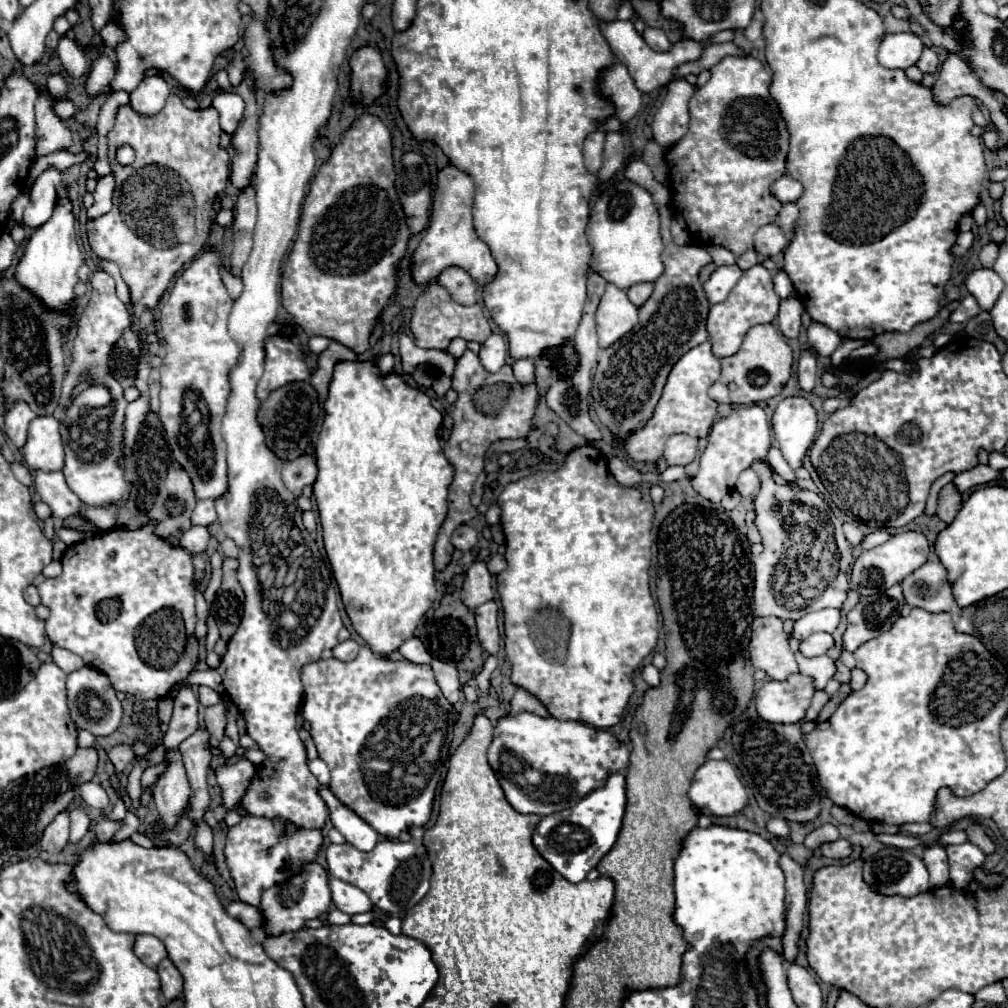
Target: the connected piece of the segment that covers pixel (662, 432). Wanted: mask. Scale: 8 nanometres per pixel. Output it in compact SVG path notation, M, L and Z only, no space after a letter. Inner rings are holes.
M704 341L702 345L694 347L686 355L682 355L678 359L676 367L672 367L672 371L668 375L668 383L662 393L662 399L660 399L652 419L646 423L646 427L642 431L638 431L636 435L630 435L624 441L624 449L632 461L656 463L662 457L664 441L670 435L686 433L692 437L706 437L710 433L718 403L708 397L708 389L720 377L720 361L712 355L710 347L712 345L708 341Z

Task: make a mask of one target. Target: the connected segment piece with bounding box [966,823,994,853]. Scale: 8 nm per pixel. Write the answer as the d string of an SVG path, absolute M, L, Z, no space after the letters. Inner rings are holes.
M970 825L968 829L966 829L966 835L968 835L968 841L972 843L972 845L976 845L976 847L980 847L984 853L994 853L994 843L990 841L990 837L982 831L982 827L980 825Z

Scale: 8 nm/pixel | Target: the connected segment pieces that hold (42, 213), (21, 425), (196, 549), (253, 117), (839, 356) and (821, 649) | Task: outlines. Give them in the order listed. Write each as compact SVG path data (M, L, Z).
M58 169L44 171L30 189L30 203L24 209L24 227L36 229L52 217L52 207L56 201L56 191L62 183L62 173Z
M16 403L16 407L12 407L6 413L6 429L4 431L18 449L24 447L26 437L28 437L28 425L34 417L36 417L34 411L26 403Z
M192 525L192 527L190 527L188 531L184 531L184 535L178 539L178 547L190 551L192 555L198 555L198 553L204 553L204 551L206 551L208 539L210 539L208 527Z
M246 75L240 87L232 87L232 93L238 93L244 103L244 115L232 135L232 147L234 147L234 157L232 157L232 173L230 181L236 189L244 189L252 183L254 169L256 169L256 153L258 153L258 99L252 89L252 79Z
M846 339L846 341L842 341L840 345L838 345L838 349L830 355L830 359L832 359L832 363L838 367L838 365L842 365L842 361L854 351L854 349L858 349L858 347L862 347L862 345L868 345L870 341L862 341L862 339Z
M812 633L808 639L800 643L800 651L804 657L818 657L826 655L826 651L834 645L834 639L830 633Z

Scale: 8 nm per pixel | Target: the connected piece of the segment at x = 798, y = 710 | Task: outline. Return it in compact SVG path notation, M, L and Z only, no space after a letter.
M794 673L784 681L768 681L756 695L756 709L762 721L768 723L798 723L816 693L814 679Z

